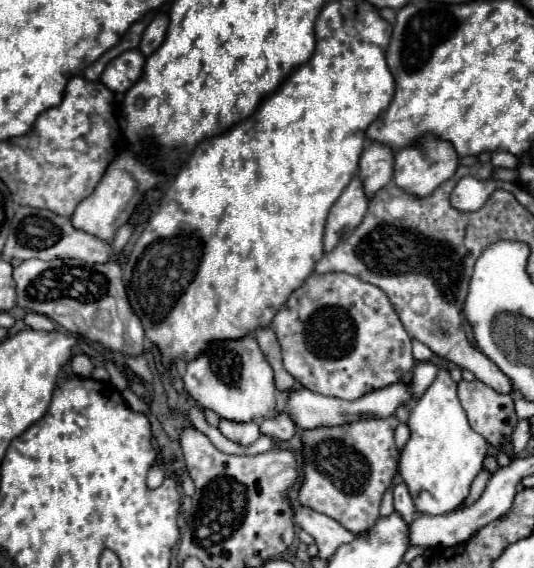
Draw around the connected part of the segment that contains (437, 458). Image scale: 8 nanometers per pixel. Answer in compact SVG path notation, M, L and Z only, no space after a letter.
M439 369L439 373L437 373L435 381L431 383L431 387L411 407L409 429L411 429L411 437L409 437L407 445L401 451L399 473L401 473L403 481L409 487L409 493L413 497L413 501L415 501L417 511L419 513L449 513L449 511L453 511L469 495L469 487L471 487L473 479L477 477L477 473L483 467L483 459L487 455L489 445L479 433L475 433L469 427L467 415L465 415L465 411L463 411L463 407L459 403L459 397L457 397L457 383L449 377L447 369Z

